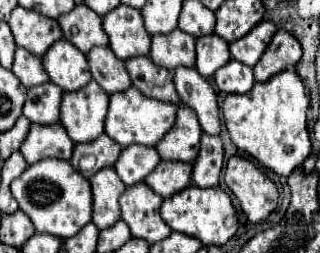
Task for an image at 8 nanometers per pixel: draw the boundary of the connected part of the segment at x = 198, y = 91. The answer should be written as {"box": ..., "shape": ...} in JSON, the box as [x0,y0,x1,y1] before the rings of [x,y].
{"box":[174,66,220,134],"shape":[[[178,66],[174,70],[174,84],[180,100],[190,106],[200,120],[200,126],[206,134],[220,134],[220,116],[214,88],[198,74],[194,68]]]}

